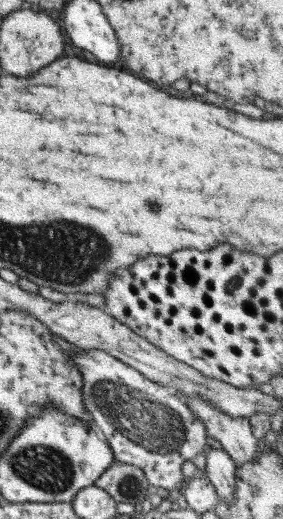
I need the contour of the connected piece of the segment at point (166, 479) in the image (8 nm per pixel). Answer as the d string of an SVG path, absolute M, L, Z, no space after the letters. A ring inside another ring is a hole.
M80 350L80 354L76 355L76 353L72 351L67 351L69 354L69 359L72 362L72 366L78 370L78 374L82 376L82 388L81 388L81 397L83 405L85 409L91 414L91 420L94 422L94 427L98 429L98 432L104 437L109 445L109 448L112 451L112 455L114 460L123 462L127 465L135 466L136 468L142 470L146 480L149 482L149 486L164 488L169 492L178 493L178 491L182 488L184 483L186 483L186 478L182 476L180 471L180 466L182 466L182 462L186 462L186 460L190 461L191 458L194 458L196 454L201 454L206 451L211 446L211 442L208 439L206 434L206 429L204 423L201 420L196 418L196 415L191 412L188 405L184 402L183 398L173 392L171 389L167 389L164 386L156 385L151 381L148 381L144 378L143 375L140 375L137 371L134 371L130 366L123 364L117 358L102 352L101 350Z

